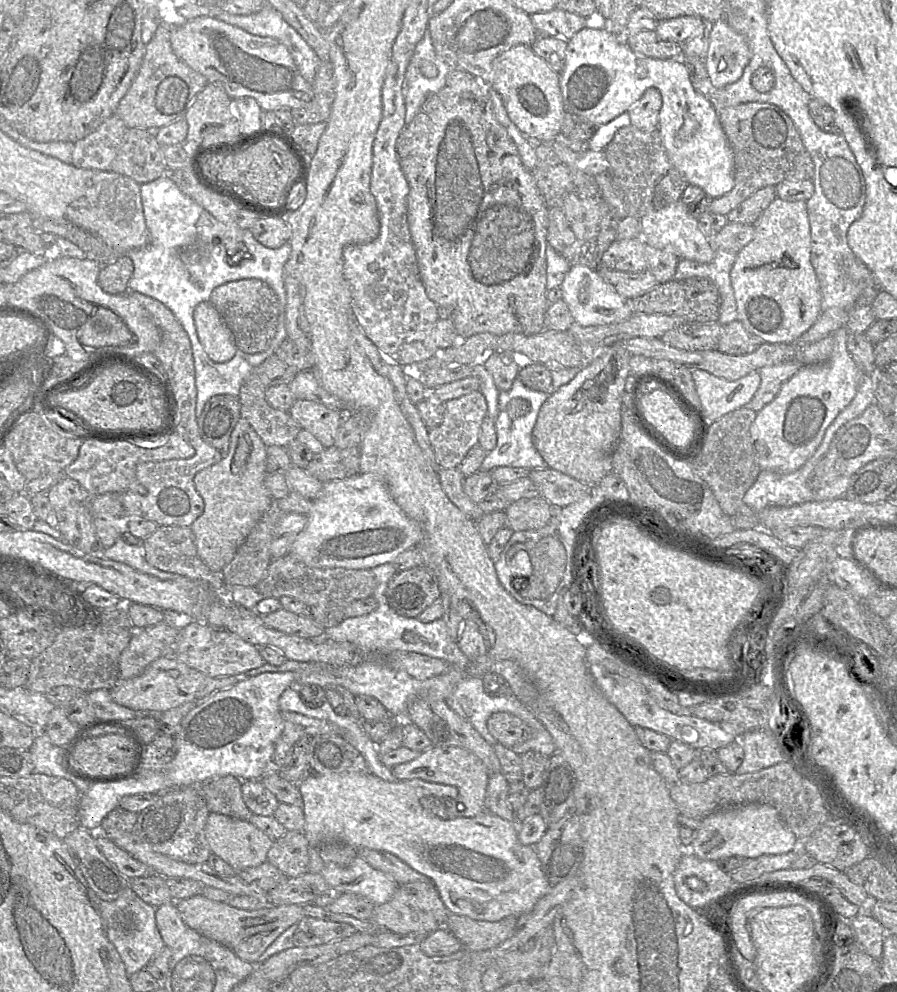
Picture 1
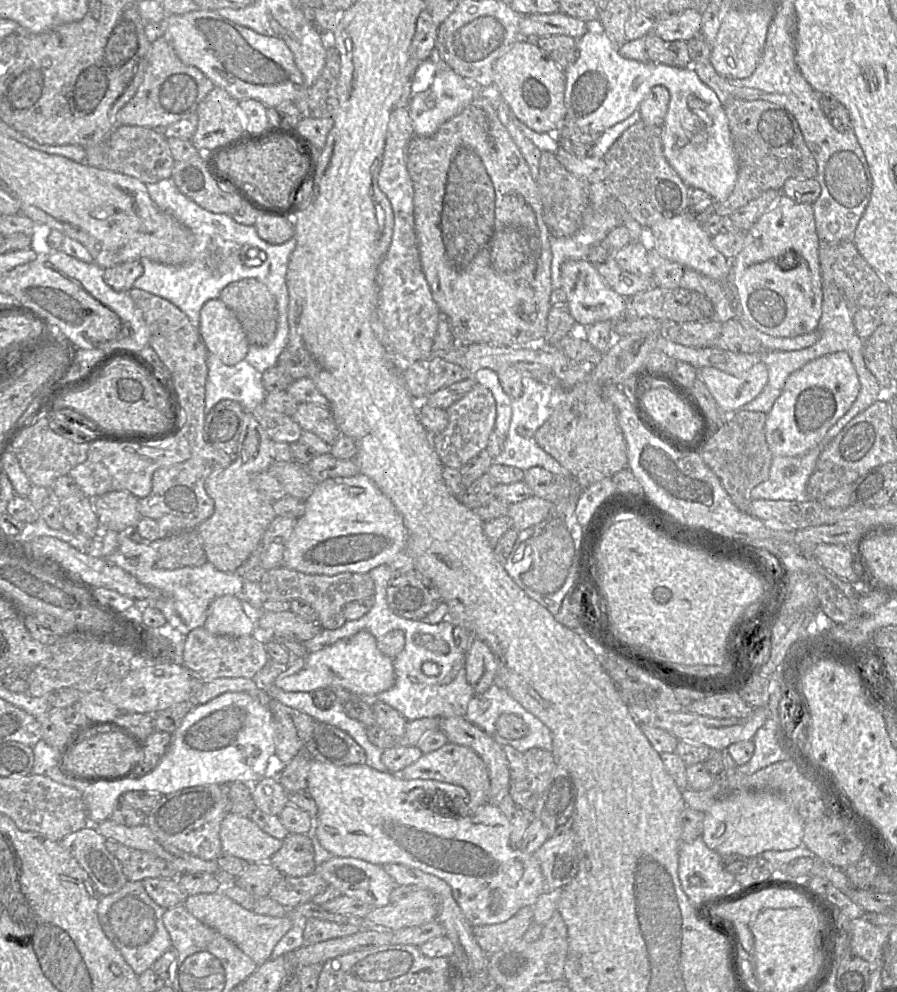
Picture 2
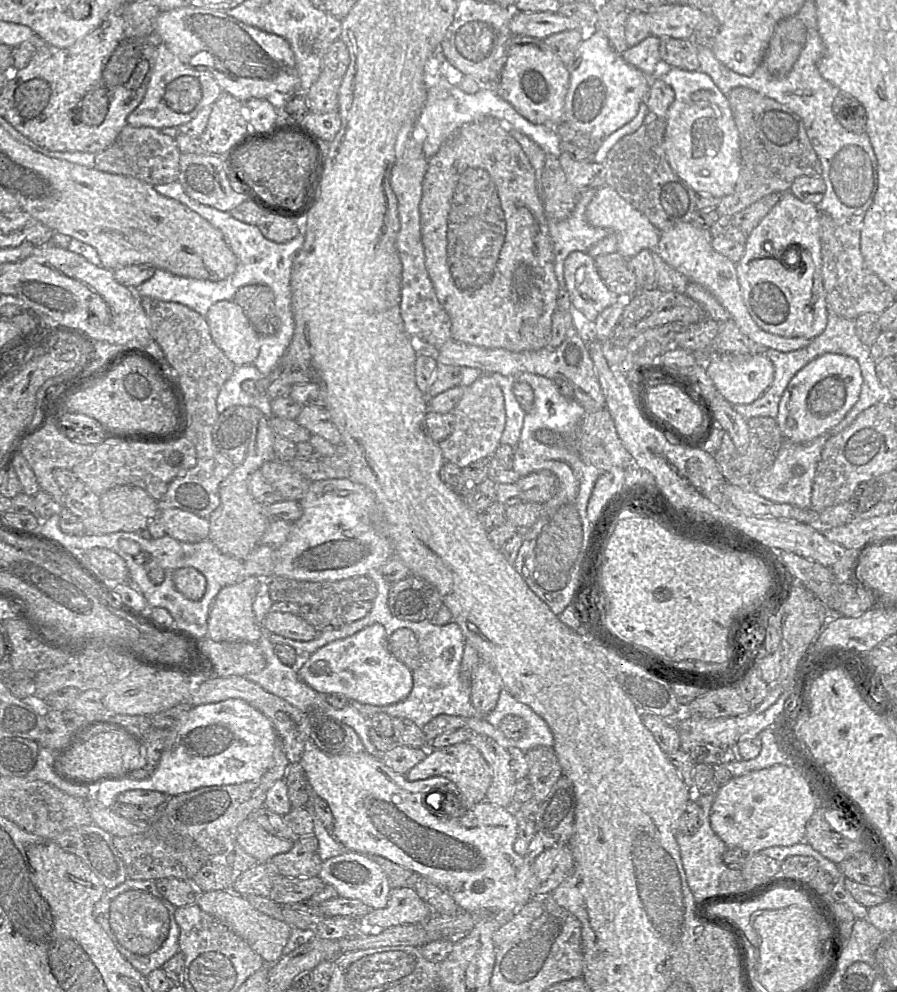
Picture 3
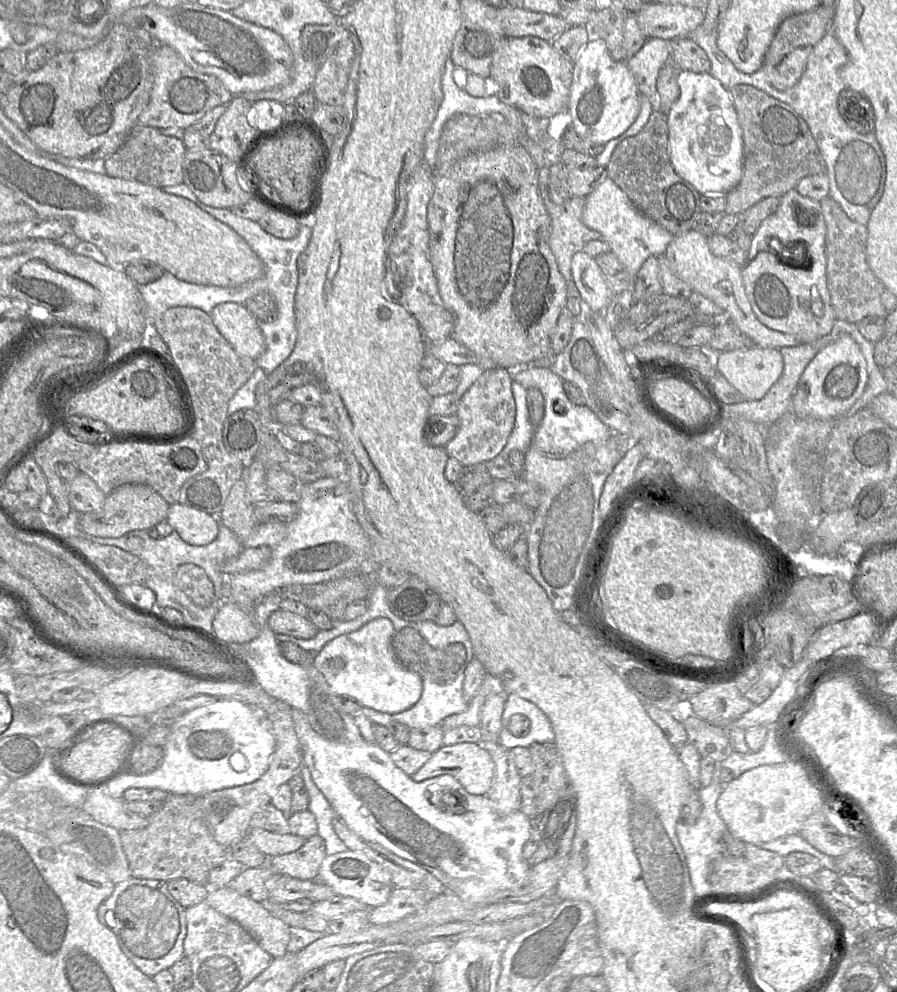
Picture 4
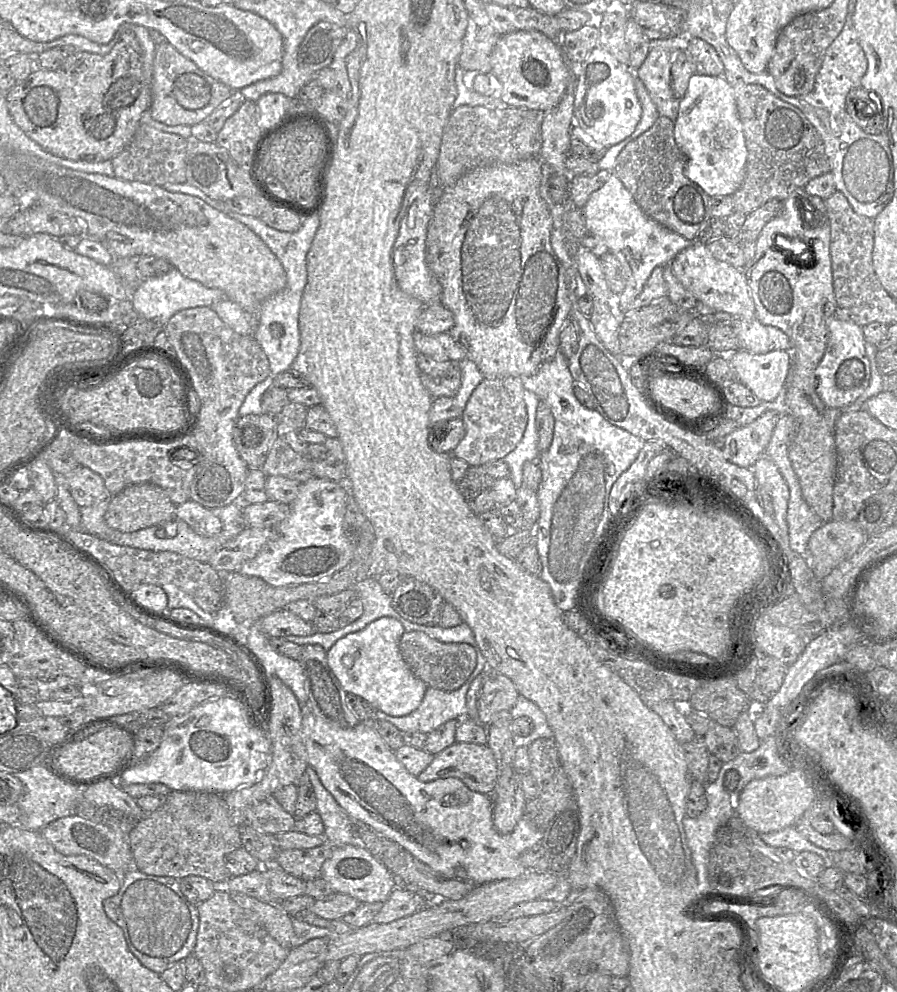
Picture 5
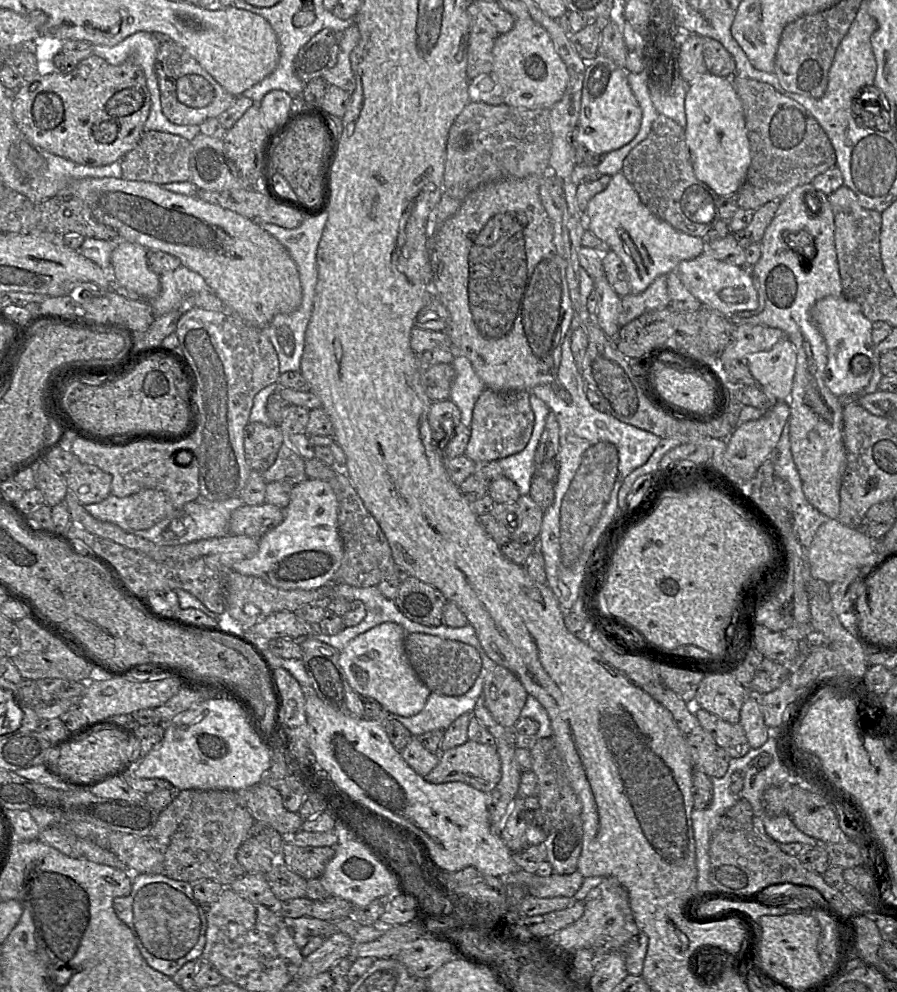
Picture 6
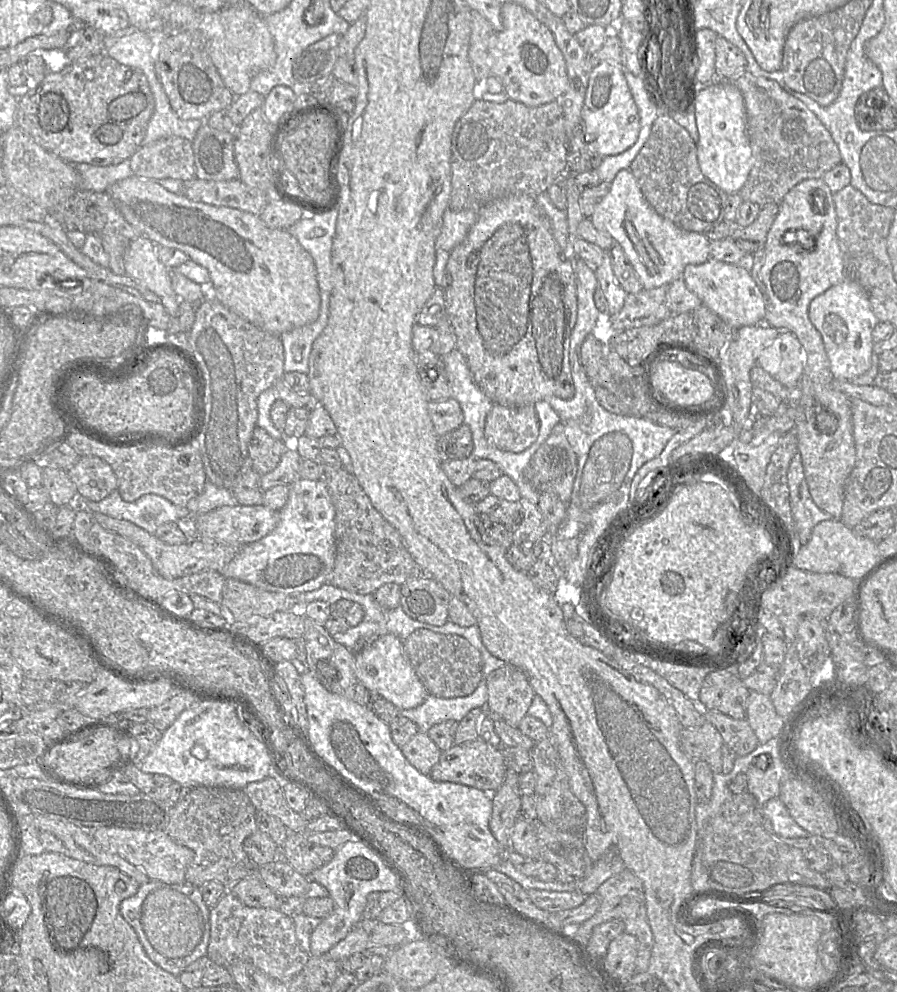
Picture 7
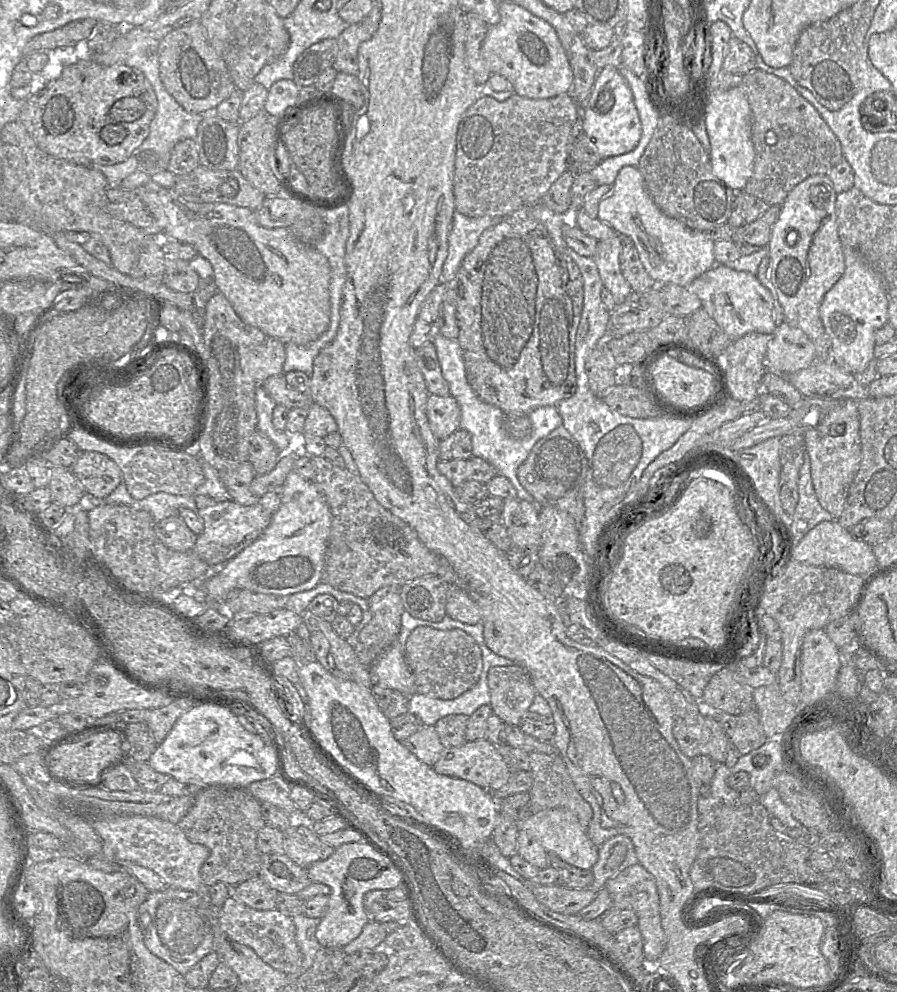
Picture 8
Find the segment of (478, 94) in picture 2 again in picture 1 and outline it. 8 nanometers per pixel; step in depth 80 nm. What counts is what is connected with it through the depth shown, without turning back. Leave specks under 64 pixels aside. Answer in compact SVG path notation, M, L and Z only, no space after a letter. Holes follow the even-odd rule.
M428 29L417 43L405 73L405 122L409 124L423 102L441 90L451 71L434 48Z

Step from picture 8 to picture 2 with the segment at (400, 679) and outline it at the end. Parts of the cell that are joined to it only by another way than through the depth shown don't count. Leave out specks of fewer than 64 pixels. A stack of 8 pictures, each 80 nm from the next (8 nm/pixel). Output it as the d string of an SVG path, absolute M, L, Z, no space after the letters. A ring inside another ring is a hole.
M360 631L303 658L293 658L288 668L275 679L275 685L286 692L311 693L338 687L359 697L373 697L390 689L394 683L393 659L378 649L375 637L368 631Z

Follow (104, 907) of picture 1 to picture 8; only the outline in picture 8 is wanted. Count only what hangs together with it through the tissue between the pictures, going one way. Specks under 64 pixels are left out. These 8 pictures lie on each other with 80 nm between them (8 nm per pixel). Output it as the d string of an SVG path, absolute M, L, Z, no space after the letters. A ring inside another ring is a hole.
M172 887L150 892L138 910L144 945L184 976L204 956L213 952L216 910L201 893Z

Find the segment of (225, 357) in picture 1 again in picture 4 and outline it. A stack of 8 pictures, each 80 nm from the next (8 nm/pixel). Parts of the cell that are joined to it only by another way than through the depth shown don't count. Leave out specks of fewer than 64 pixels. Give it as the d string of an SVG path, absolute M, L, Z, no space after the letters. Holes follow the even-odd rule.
M222 303L213 308L210 316L238 355L257 359L264 352L265 340L259 323L245 305Z

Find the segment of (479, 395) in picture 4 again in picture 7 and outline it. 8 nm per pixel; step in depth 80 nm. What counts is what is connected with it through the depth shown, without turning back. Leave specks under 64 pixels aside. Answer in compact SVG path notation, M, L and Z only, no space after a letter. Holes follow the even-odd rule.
M494 404L485 420L487 441L499 450L519 453L536 439L539 421L533 405L508 407Z

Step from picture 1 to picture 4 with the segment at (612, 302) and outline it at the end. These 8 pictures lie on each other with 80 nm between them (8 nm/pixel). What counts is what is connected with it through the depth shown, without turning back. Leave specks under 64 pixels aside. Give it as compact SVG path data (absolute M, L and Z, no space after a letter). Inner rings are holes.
M580 251L571 260L571 274L582 300L592 312L602 312L613 298L595 258Z

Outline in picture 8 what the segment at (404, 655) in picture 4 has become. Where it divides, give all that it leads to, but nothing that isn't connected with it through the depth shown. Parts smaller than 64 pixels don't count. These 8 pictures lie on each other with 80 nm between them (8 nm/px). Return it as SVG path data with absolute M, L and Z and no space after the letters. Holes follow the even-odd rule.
M415 628L405 643L405 659L415 677L416 692L442 700L455 699L467 692L479 681L483 670L479 645L461 629Z

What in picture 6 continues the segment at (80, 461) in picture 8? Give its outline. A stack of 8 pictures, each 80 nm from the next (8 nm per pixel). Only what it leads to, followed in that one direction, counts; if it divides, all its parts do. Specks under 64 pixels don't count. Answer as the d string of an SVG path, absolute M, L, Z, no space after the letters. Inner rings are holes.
M79 463L63 476L82 505L99 503L111 494L112 476L95 465Z

